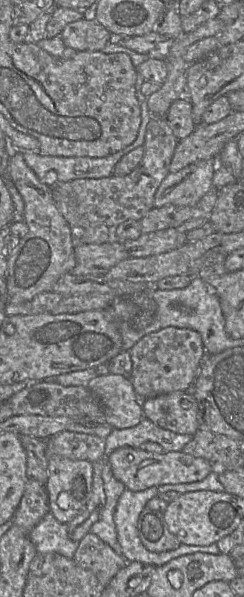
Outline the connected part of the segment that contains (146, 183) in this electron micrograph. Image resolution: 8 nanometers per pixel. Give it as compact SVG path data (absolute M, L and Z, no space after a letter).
M151 116L143 144L143 158L130 174L56 183L50 187L52 187L51 193L57 209L73 231L85 230L98 225L107 225L114 230L127 220L141 221L154 208L156 191L170 173L169 166L178 142L179 140L173 134L166 116Z

